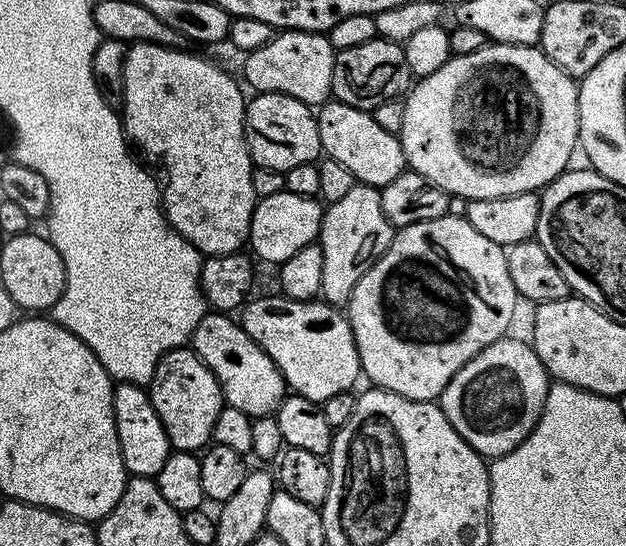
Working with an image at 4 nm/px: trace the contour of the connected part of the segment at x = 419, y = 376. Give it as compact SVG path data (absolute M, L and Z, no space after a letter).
M445 216L438 220L426 220L422 224L402 226L393 233L388 251L369 268L366 276L362 276L362 280L358 280L346 307L346 317L352 326L352 335L358 348L363 377L369 378L372 381L369 383L373 387L389 390L415 402L436 402L444 393L448 381L464 365L470 360L474 360L474 356L478 356L478 352L482 352L482 348L494 344L499 338L503 338L509 333L508 325L511 324L512 317L516 314L516 302L518 303L518 295L514 288L514 280L510 280L510 268L506 264L505 247L494 244L494 240L489 240L487 236L482 236L482 232L478 232L478 228L474 228L468 222L467 217Z

